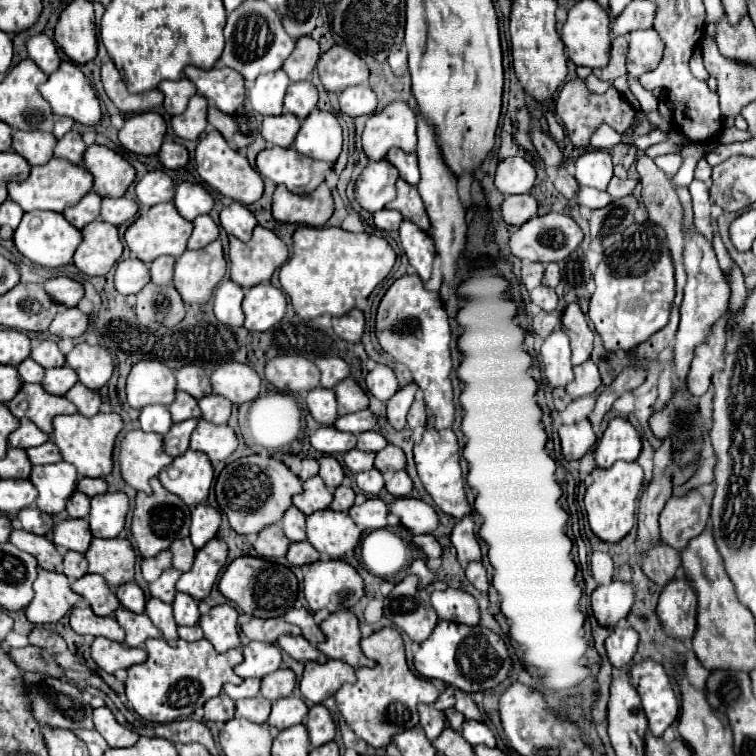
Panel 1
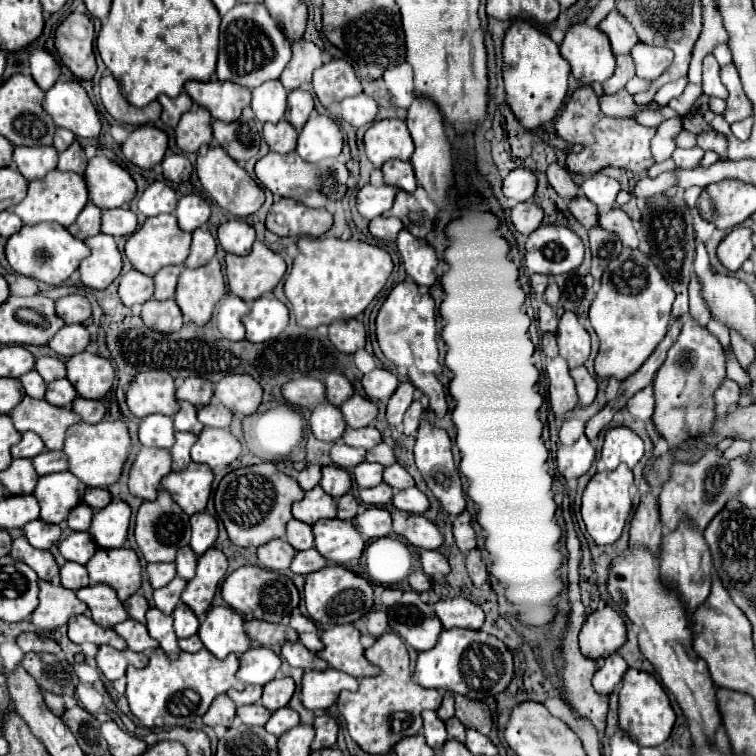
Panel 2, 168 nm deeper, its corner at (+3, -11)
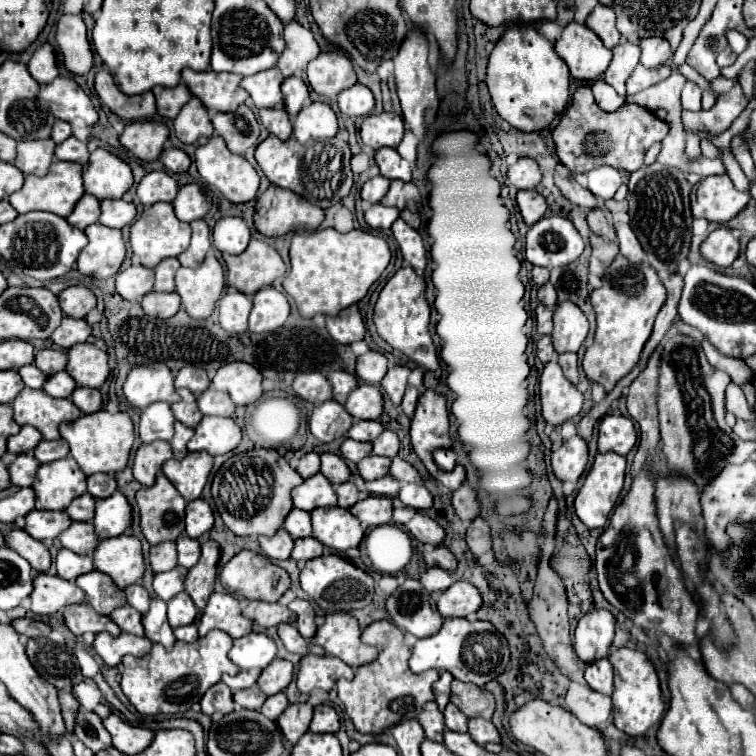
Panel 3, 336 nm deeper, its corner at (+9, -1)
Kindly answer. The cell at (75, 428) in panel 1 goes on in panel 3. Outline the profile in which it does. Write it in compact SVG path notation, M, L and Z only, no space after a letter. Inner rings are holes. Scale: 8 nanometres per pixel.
M100 410L96 414L82 414L80 418L72 422L60 424L60 436L70 446L70 456L78 462L78 466L84 470L86 476L96 472L114 474L118 470L124 470L130 458L130 448L134 442L134 426L128 414L118 412L110 414L106 410Z

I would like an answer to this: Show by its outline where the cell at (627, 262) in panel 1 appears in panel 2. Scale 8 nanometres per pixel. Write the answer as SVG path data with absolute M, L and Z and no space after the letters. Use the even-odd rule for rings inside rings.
M624 248L622 254L618 258L614 258L612 264L608 264L608 268L604 270L602 288L590 306L588 318L600 338L600 352L596 354L596 360L594 360L596 376L600 376L600 378L614 376L616 380L626 380L628 376L632 376L632 372L636 372L648 360L648 356L654 352L654 348L664 338L666 326L672 318L672 302L674 302L674 290L664 280L664 276L654 266L654 262L648 256L644 256L640 250Z

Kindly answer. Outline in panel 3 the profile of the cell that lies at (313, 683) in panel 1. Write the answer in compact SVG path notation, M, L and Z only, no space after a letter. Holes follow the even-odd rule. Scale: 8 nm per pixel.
M306 654L300 660L298 690L302 694L310 694L316 688L328 692L340 678L346 678L346 680L354 678L354 670L348 664L344 664L340 658Z

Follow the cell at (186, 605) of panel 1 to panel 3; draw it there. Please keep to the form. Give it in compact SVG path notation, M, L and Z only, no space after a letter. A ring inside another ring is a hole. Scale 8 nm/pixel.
M186 592L176 594L176 596L168 602L168 622L170 622L172 628L192 624L194 618L196 618L196 614L198 614L198 610L196 610L192 598L190 598Z

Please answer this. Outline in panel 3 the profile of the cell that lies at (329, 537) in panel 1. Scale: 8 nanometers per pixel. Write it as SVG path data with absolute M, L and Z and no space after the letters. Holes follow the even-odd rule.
M340 506L316 508L312 514L312 536L320 540L326 548L334 552L346 552L348 548L356 548L364 536L364 530L350 514Z

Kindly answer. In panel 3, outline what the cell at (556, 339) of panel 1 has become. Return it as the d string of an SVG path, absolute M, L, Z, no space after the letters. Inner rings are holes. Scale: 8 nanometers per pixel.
M550 360L540 374L540 402L548 426L562 424L582 410L582 394L562 374L556 360Z

